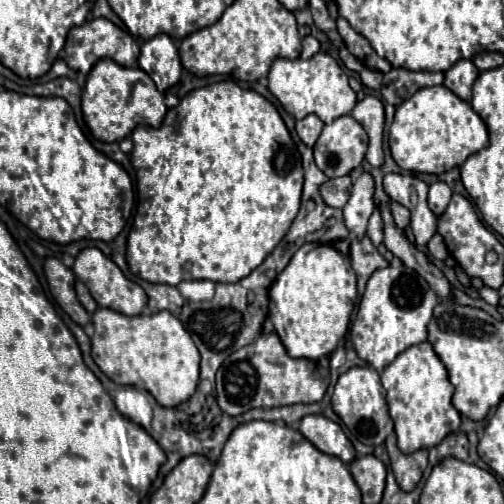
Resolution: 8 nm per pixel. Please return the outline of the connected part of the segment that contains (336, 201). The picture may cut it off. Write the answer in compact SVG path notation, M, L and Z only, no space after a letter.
M349 176L327 180L325 184L321 184L321 196L329 206L343 208L347 204L347 200L349 200L351 184L353 184L353 180Z

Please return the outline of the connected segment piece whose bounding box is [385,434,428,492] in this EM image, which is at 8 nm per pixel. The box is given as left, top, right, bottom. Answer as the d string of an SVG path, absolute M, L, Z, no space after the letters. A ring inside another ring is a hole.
M395 434L387 436L385 446L387 446L389 458L391 458L391 470L393 470L395 478L397 478L397 484L405 492L411 492L417 486L417 482L421 480L423 472L428 466L428 451L419 450L412 454L403 454L397 448Z

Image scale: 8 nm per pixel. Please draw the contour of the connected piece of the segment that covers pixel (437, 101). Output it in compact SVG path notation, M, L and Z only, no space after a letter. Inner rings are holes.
M431 86L417 90L409 100L401 102L395 120L389 128L389 148L393 160L411 172L443 174L461 166L467 156L489 146L489 132L485 122L473 106L455 96L445 86Z

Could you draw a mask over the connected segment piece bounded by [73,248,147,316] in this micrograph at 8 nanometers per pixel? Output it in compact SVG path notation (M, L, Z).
M85 248L85 250L81 250L77 254L77 258L75 258L73 272L89 288L91 296L95 298L95 302L99 306L103 306L103 308L111 308L111 310L121 312L125 316L137 316L147 306L147 294L143 292L143 288L139 284L127 280L123 276L123 272L119 270L119 266L111 258L107 258L99 248Z

